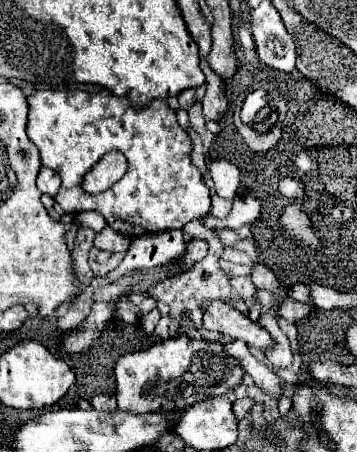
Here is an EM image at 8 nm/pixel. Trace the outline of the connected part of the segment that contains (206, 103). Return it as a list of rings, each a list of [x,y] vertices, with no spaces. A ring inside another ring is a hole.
[[[207,73],[207,95],[203,99],[203,115],[205,119],[215,119],[219,121],[221,115],[225,113],[227,101],[223,95],[223,83],[215,75]]]

